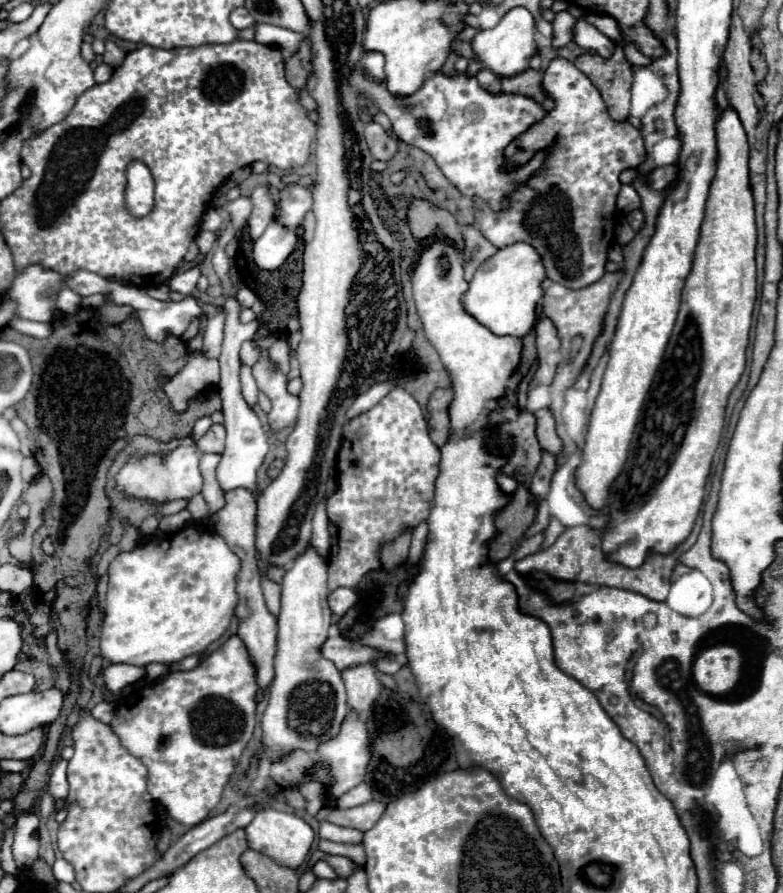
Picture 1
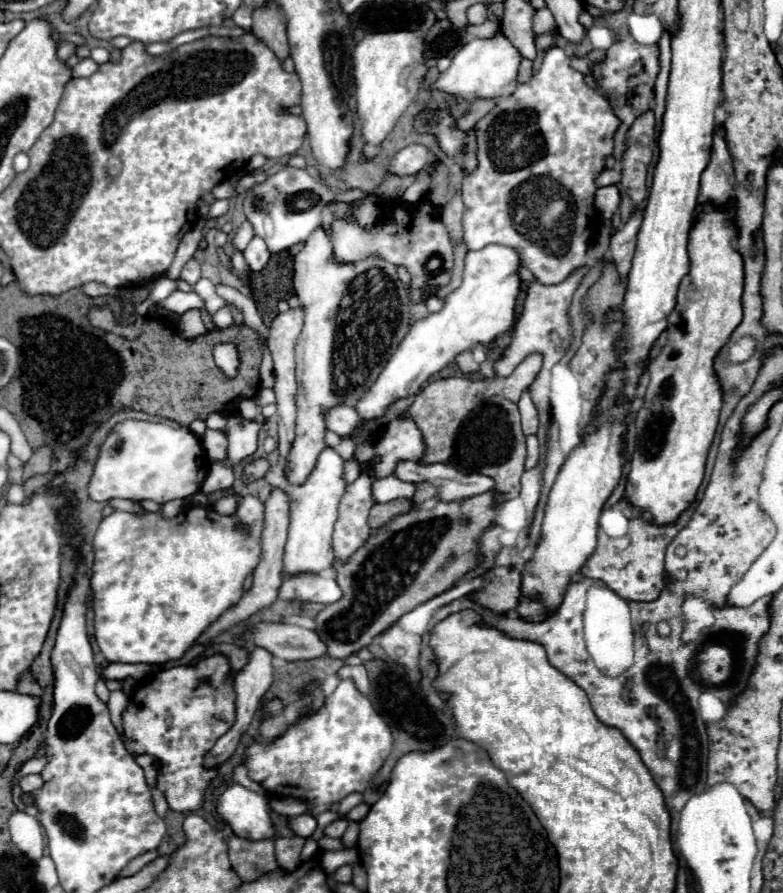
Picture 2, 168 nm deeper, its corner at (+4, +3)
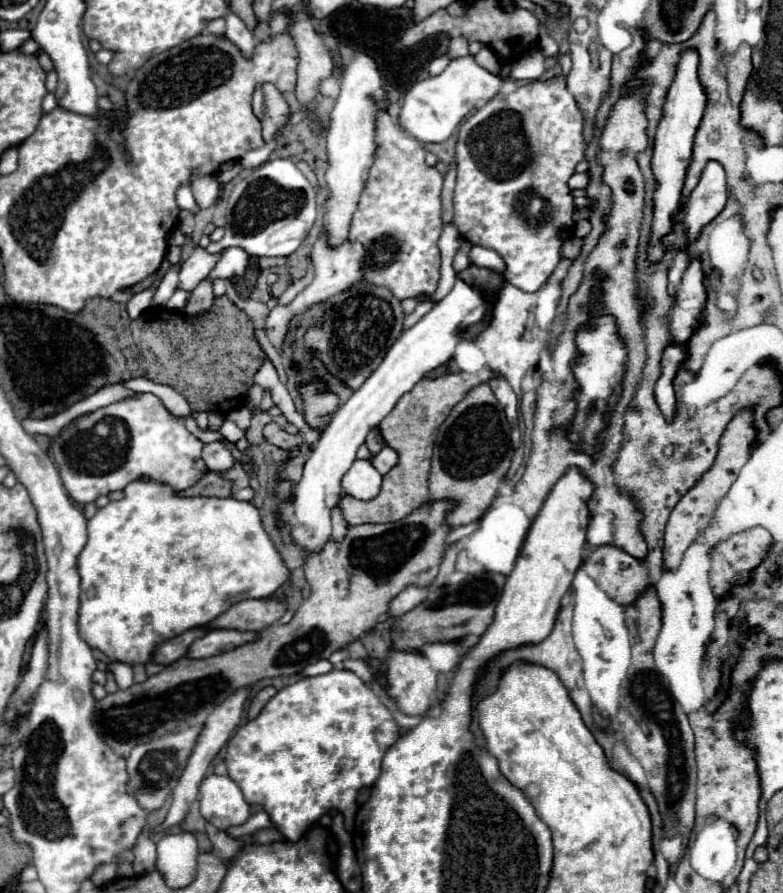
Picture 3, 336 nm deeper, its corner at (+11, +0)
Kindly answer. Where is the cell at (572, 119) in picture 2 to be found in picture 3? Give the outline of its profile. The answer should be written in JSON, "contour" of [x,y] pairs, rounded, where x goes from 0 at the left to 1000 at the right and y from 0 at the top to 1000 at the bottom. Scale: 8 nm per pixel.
{"contour":[[[709,84],[696,91],[678,91],[658,104],[632,109],[599,129],[586,144],[579,252],[594,270],[635,281],[648,295],[642,310],[668,326],[681,328],[696,319],[716,292],[716,261],[734,254],[734,225],[724,203],[734,194],[737,183],[747,178],[750,160],[745,156],[745,138],[747,129],[727,104],[724,88]]]}

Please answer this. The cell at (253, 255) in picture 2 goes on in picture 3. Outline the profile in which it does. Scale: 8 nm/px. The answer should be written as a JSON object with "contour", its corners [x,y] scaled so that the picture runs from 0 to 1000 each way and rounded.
{"contour":[[[295,277],[285,281],[282,292],[275,297],[275,301],[267,306],[272,312],[295,312],[295,310],[310,310],[318,299],[318,283],[308,277]]]}

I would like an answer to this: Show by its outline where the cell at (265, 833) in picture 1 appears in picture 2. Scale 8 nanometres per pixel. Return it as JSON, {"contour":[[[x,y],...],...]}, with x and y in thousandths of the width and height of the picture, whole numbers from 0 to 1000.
{"contour":[[[301,876],[294,878],[278,891],[276,912],[307,938],[337,941],[350,936],[340,891],[335,891],[332,887],[317,885]]]}

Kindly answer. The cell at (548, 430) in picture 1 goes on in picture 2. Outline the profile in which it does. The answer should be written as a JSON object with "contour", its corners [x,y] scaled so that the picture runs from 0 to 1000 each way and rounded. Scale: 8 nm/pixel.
{"contour":[[[667,439],[664,450],[662,450],[662,459],[664,459],[664,466],[667,466],[669,486],[672,488],[685,486],[685,482],[687,482],[687,461],[685,461],[685,455],[682,455],[674,439]]]}

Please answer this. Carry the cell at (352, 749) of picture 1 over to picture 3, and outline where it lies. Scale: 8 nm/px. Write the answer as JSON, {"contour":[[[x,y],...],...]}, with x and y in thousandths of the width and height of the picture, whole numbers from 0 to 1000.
{"contour":[[[425,749],[423,754],[390,758],[359,772],[336,792],[331,803],[313,810],[313,814],[305,814],[290,832],[287,857],[292,870],[308,881],[313,895],[321,901],[336,901],[364,940],[379,944],[392,926],[423,906],[436,908],[444,931],[452,927],[456,888],[479,877],[487,863],[489,845],[510,828],[510,823],[504,805],[484,781],[453,754]]]}

